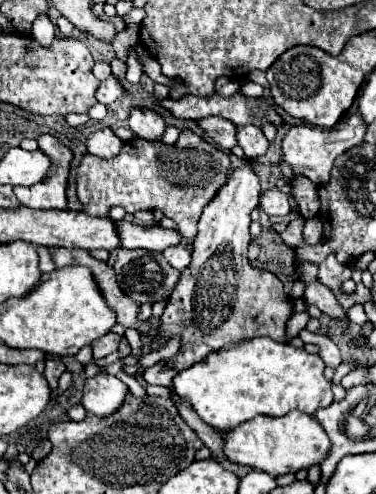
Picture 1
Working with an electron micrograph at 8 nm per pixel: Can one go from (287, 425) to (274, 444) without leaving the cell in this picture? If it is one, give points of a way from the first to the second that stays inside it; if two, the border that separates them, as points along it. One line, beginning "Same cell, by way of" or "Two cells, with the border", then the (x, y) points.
Same cell, by way of (282, 442)

